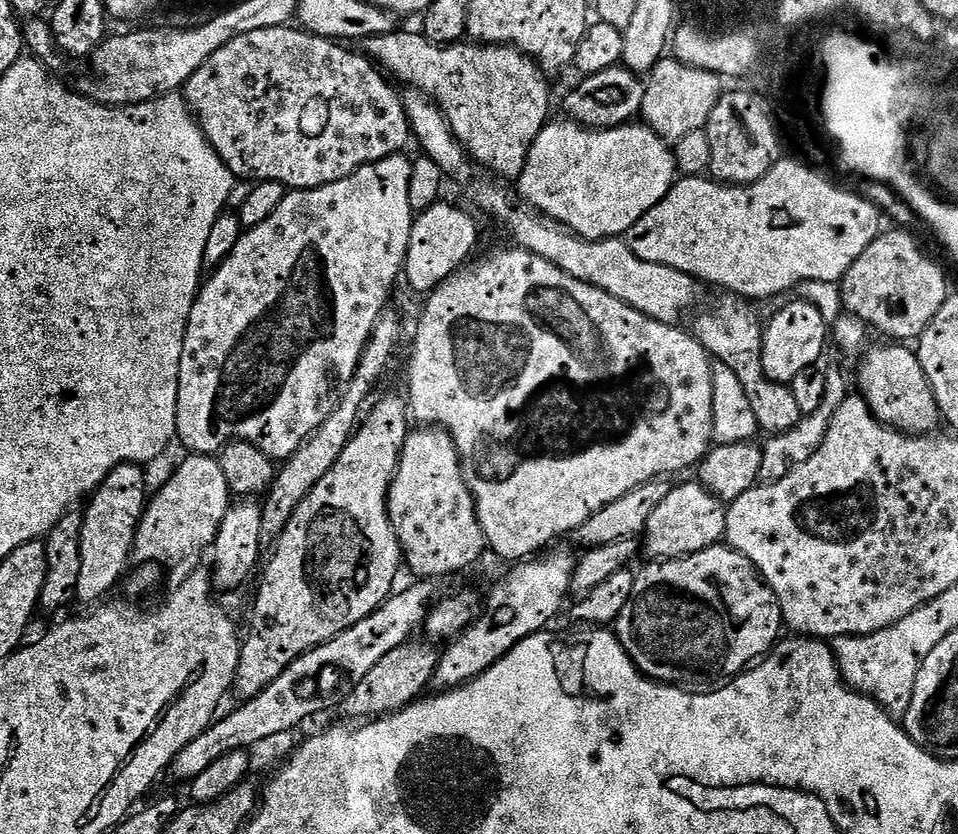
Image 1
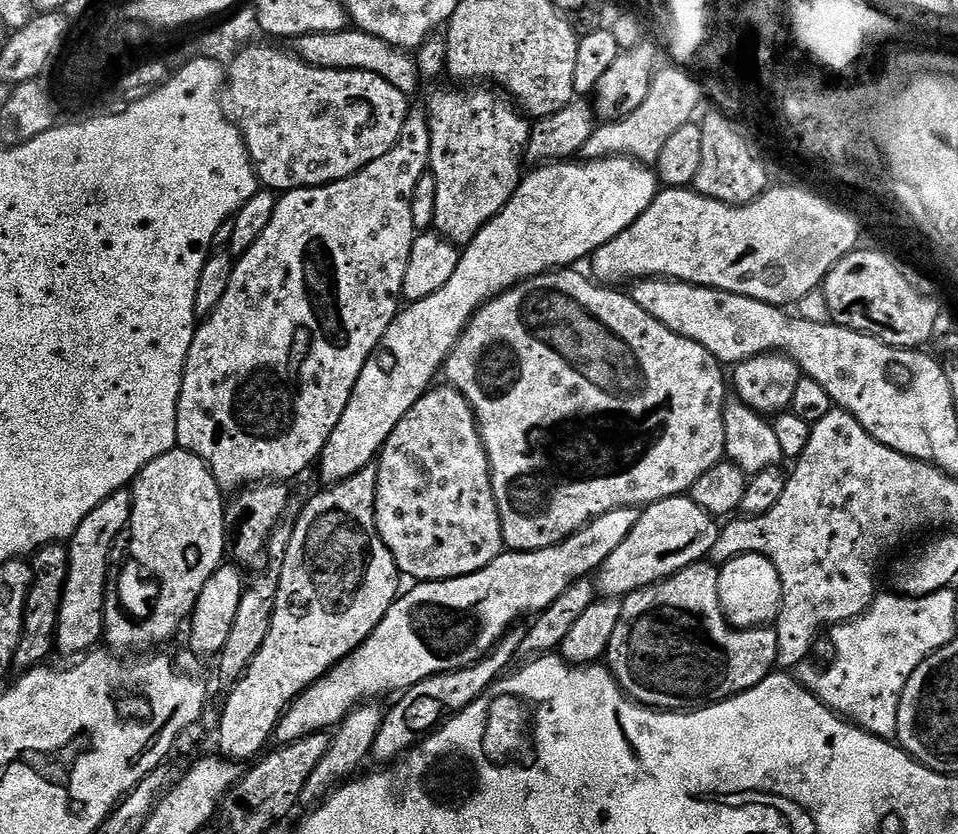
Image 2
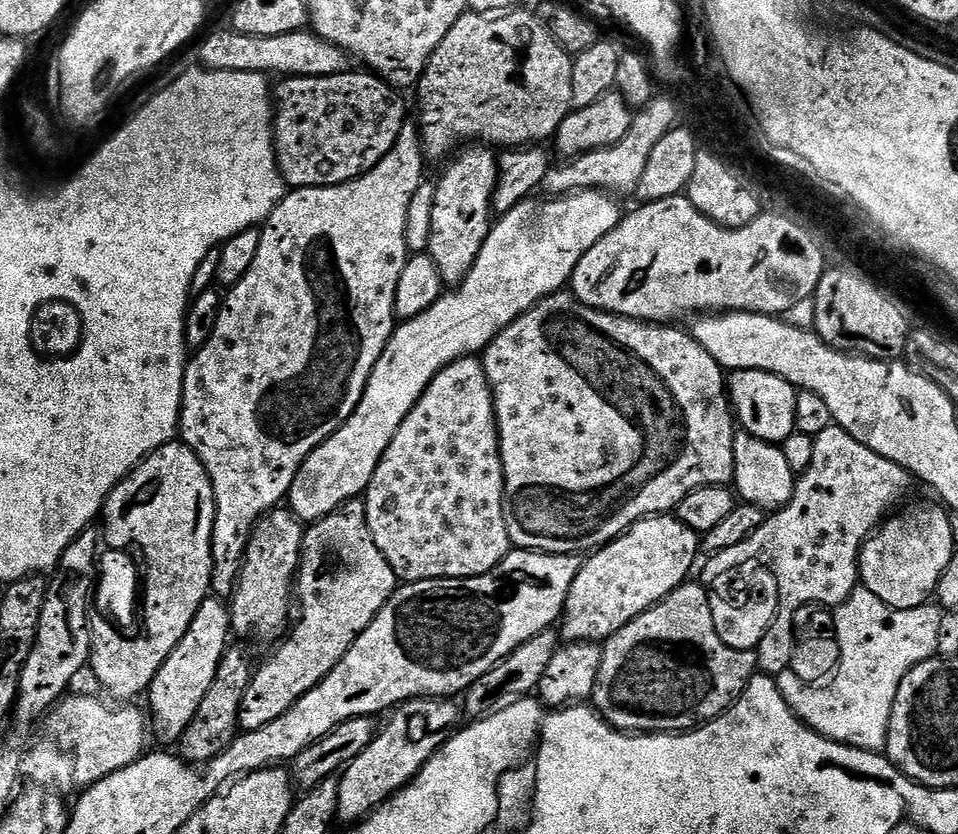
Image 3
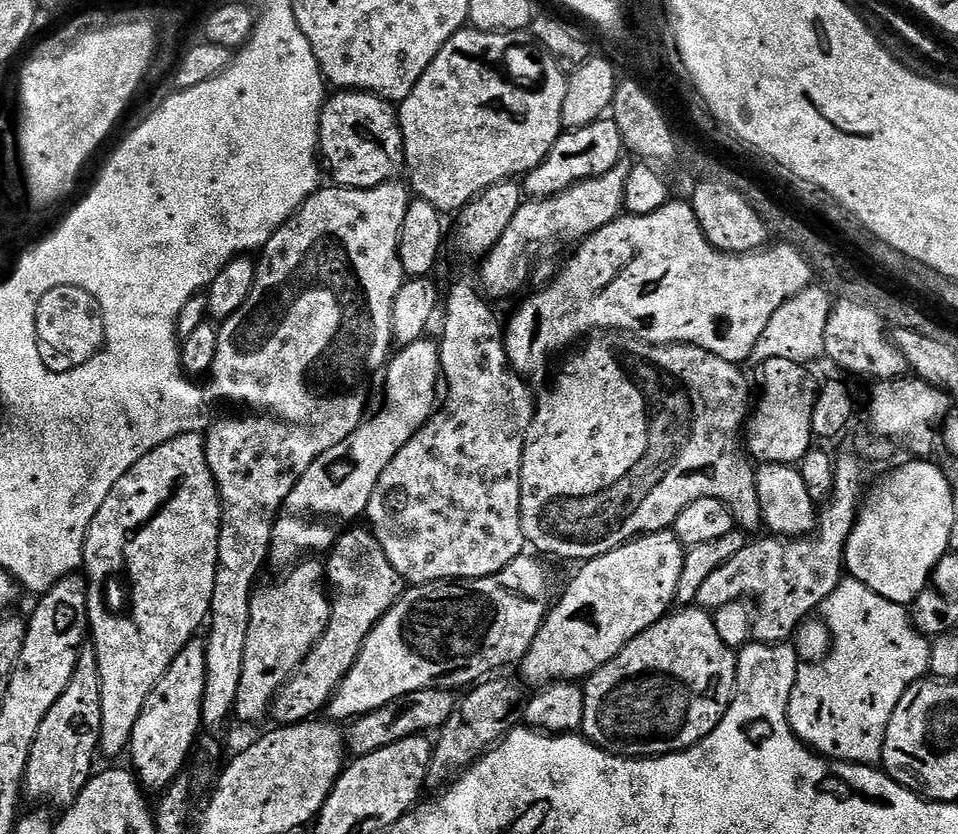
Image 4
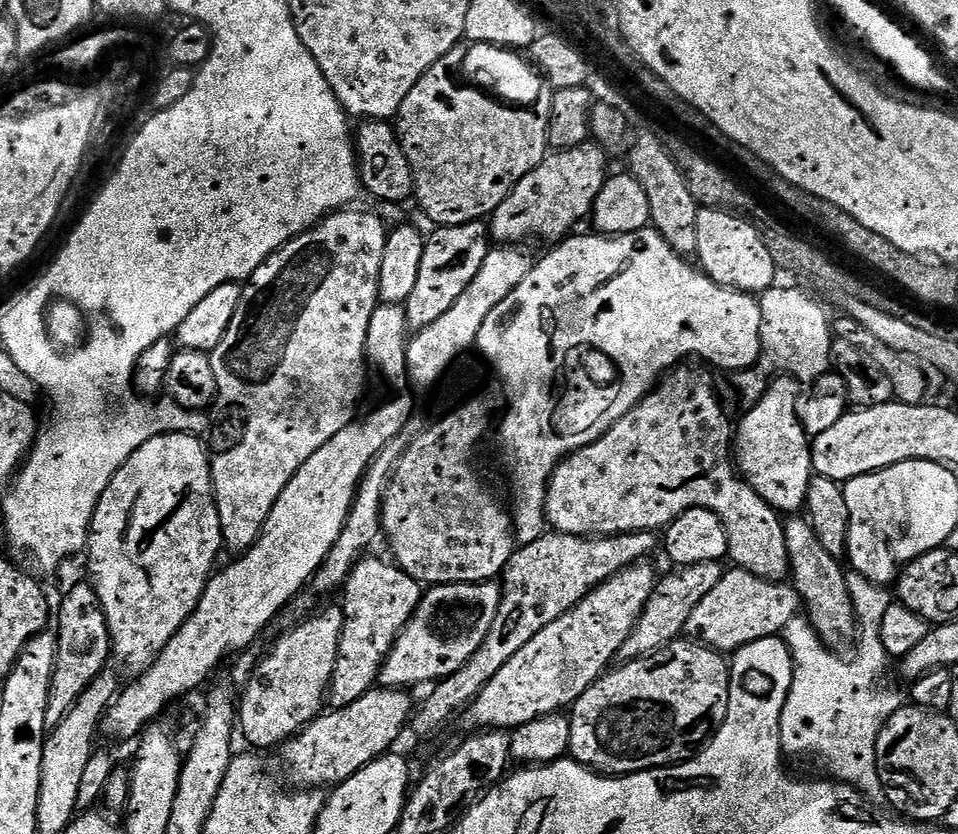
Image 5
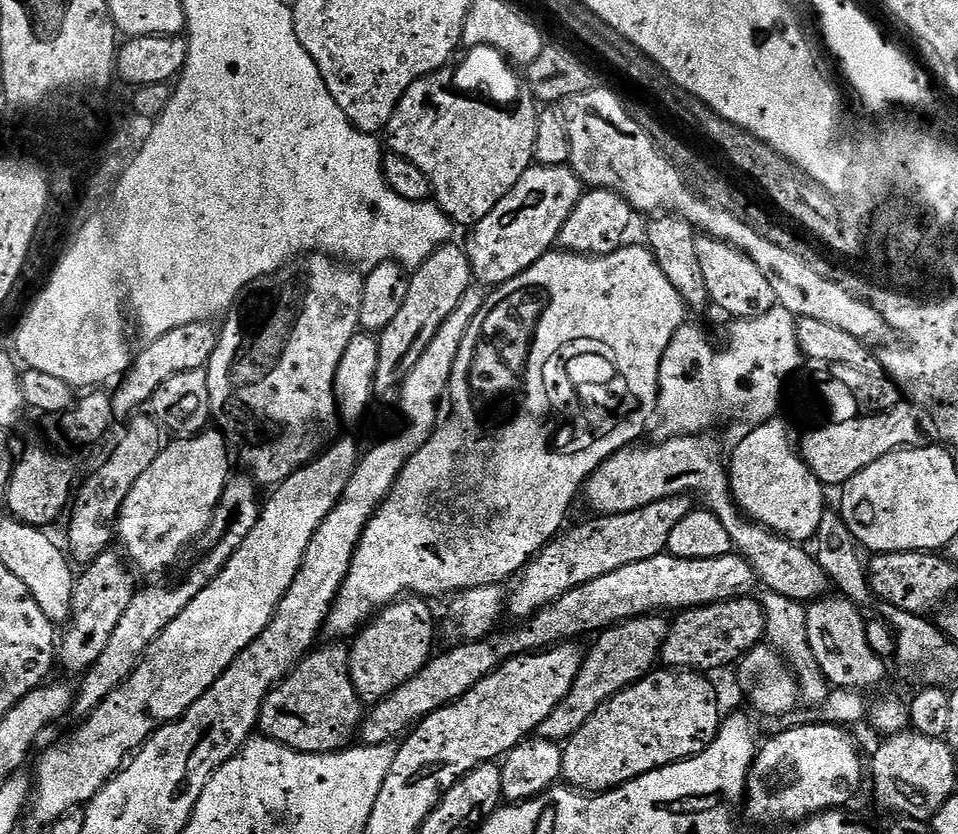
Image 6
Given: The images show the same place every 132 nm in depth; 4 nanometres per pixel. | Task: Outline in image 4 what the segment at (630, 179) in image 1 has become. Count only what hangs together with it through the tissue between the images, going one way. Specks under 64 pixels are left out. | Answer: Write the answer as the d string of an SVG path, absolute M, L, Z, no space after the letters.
M425 338L414 342L406 348L400 348L399 351L387 361L386 373L388 377L384 380L384 409L377 414L376 417L365 419L358 430L354 430L354 434L350 434L350 438L346 438L342 442L338 442L338 446L334 446L330 450L326 450L326 454L322 454L312 463L310 470L306 470L306 474L302 474L300 481L294 486L294 490L290 490L290 498L286 498L286 502L280 507L280 516L276 520L276 525L272 531L272 551L270 553L271 563L277 564L280 570L287 569L289 566L295 565L305 554L324 554L331 549L336 543L340 533L345 531L353 522L365 515L368 511L368 503L370 502L370 494L374 494L374 486L378 486L378 478L382 478L382 470L386 470L386 466L390 466L390 462L398 454L398 450L402 450L402 446L406 446L406 442L410 442L410 438L414 438L414 434L418 429L423 428L425 422L430 419L434 409L438 404L438 392L436 396L436 384L438 388L438 373L440 372L440 346L435 339Z

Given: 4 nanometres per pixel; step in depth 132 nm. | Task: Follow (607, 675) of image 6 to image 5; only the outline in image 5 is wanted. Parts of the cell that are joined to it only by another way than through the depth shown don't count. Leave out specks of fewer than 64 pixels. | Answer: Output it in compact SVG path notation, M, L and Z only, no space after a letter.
M719 560L714 562L698 562L697 564L685 564L677 567L676 572L669 576L661 575L656 582L656 588L650 594L650 598L644 603L640 617L634 626L632 633L620 648L619 659L627 662L637 660L639 656L649 656L664 648L671 640L681 639L686 622L690 622L690 614L694 614L698 602L722 582L726 568Z

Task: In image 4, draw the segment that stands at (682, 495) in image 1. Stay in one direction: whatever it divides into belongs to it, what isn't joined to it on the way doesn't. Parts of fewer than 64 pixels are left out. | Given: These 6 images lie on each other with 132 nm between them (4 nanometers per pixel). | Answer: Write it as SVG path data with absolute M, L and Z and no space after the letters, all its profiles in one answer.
M669 530L667 532L649 532L646 536L637 536L610 554L602 554L598 558L587 561L584 568L564 588L560 601L551 605L544 617L544 625L538 630L534 642L518 669L532 684L551 686L561 682L580 682L592 675L610 658L625 648L638 634L645 632L669 615L676 599L678 578L682 574L682 562L686 549L678 542L678 538Z

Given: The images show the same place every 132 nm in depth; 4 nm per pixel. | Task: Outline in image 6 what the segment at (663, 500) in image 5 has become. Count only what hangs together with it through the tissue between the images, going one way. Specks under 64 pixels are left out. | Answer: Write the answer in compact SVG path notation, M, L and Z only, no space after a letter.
M703 435L669 436L656 442L660 444L644 443L636 442L618 450L608 460L602 461L598 470L588 477L582 496L588 499L593 513L613 516L650 506L650 502L658 502L662 498L695 494L699 500L700 495L704 503L701 505L713 512L722 526L726 526L733 549L746 558L746 562L750 562L757 581L767 591L799 602L822 600L829 595L829 578L807 547L793 544L785 536L763 528L740 511L736 499L732 497L729 469L725 461L724 464L720 461L715 446L708 438Z

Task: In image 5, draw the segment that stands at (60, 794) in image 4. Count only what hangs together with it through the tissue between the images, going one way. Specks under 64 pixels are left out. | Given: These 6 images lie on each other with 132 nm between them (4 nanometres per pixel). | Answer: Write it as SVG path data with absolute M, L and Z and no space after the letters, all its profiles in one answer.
M91 583L76 584L61 598L60 609L54 612L54 631L56 665L46 702L46 722L49 726L55 726L66 718L66 714L78 702L82 690L86 690L86 686L90 686L90 682L94 682L94 678L109 667L108 656L110 660L113 655L106 614Z

